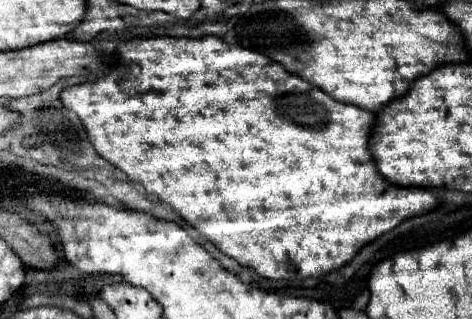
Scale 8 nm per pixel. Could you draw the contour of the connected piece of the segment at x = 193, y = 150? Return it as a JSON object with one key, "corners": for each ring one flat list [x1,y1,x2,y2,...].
{"corners":[[159,35,159,37,127,39,117,47,115,69,111,69,109,73,105,73,95,81,63,89,59,97,61,103,81,119,89,143,105,161,121,169,131,181,141,183,149,195,157,195,163,203,171,205,183,217,185,223,195,227,221,253,235,259,243,267,255,269,261,277,267,279,305,279,305,277,319,277,333,269,339,269,341,265,351,261,365,243,391,231,404,220,431,211,441,204,441,200,429,189,418,187,399,190,401,187,385,181,379,175,367,151,367,139,373,125,371,111,335,101,333,97,327,97,321,89,315,89,311,83,295,75,289,75,277,61,257,51,245,49,241,45,229,45,215,35,179,37,179,39]]}

